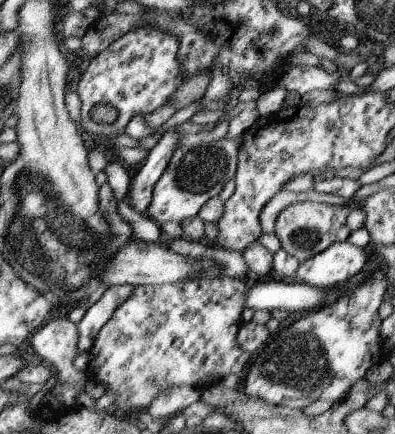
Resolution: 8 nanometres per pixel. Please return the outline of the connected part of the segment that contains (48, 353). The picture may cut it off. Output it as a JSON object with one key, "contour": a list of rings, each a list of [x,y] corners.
{"contour":[[[56,318],[56,320],[46,320],[44,326],[40,326],[30,340],[32,350],[36,352],[38,360],[44,362],[46,366],[54,366],[56,368],[56,378],[52,382],[52,396],[66,408],[70,410],[74,406],[76,394],[78,390],[84,388],[86,384],[86,376],[80,374],[74,366],[72,360],[78,356],[78,326],[74,322],[70,322],[68,318]]]}

